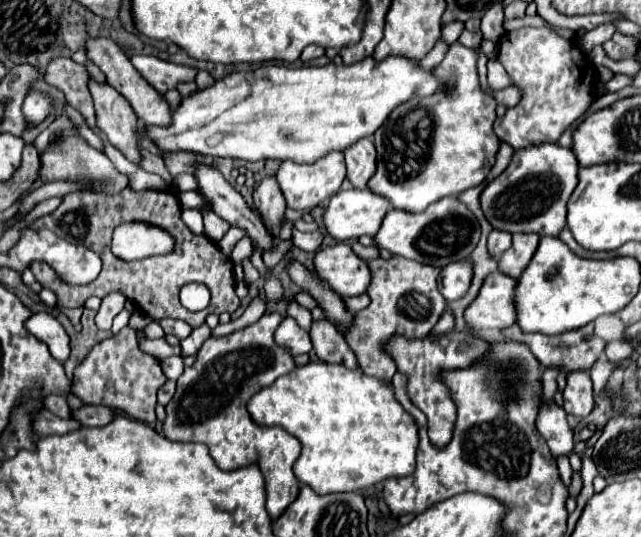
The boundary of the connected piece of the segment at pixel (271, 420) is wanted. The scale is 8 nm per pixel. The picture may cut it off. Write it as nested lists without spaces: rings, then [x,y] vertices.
[[[310,362],[298,366],[286,376],[276,378],[270,386],[258,390],[248,402],[250,418],[260,426],[280,426],[300,440],[302,454],[294,464],[296,478],[316,494],[354,492],[378,484],[390,476],[408,476],[416,466],[418,426],[394,398],[392,384],[366,378],[362,370],[348,370],[340,364]]]

